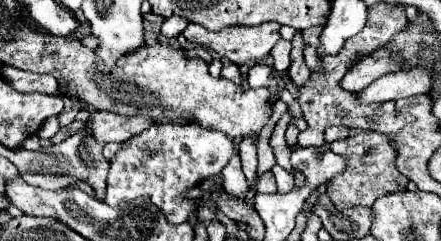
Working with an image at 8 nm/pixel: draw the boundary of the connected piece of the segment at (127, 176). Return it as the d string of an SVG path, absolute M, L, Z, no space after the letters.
M196 124L150 126L142 134L122 142L122 148L110 160L104 202L118 206L122 200L144 198L150 200L170 224L184 224L198 210L188 190L204 178L222 172L234 152L234 142L218 130L196 128Z

